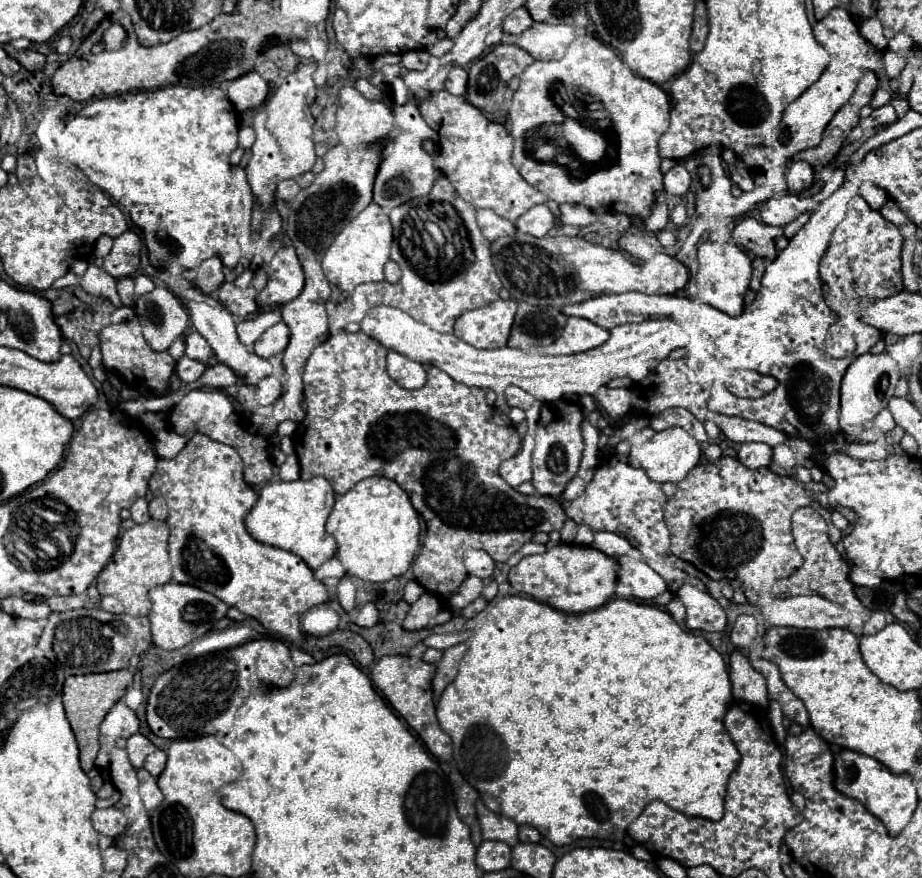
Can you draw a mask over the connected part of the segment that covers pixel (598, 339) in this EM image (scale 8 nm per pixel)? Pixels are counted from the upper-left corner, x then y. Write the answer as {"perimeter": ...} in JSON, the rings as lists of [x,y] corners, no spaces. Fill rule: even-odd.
{"perimeter":[[[570,316],[568,324],[562,332],[562,336],[548,348],[544,348],[546,354],[576,354],[584,352],[588,348],[596,348],[608,340],[608,330],[602,326],[596,326],[594,322],[578,316]]]}

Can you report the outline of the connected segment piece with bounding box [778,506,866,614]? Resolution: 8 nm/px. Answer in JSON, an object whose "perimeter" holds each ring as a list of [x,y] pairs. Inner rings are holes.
{"perimeter":[[[802,506],[792,514],[792,536],[794,536],[796,548],[804,556],[804,566],[800,570],[796,570],[796,574],[792,574],[790,578],[778,582],[780,598],[794,596],[794,594],[802,592],[802,584],[804,584],[810,592],[814,592],[822,598],[830,598],[830,600],[842,604],[850,612],[864,612],[866,614],[866,608],[856,600],[856,596],[852,592],[852,584],[846,580],[848,564],[842,560],[842,556],[834,550],[832,542],[828,540],[826,520],[818,512],[814,512],[812,508]]]}

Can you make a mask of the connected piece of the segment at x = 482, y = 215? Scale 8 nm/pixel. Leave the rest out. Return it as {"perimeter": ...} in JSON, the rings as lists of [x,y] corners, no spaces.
{"perimeter":[[[480,208],[476,210],[476,220],[478,220],[478,226],[482,230],[482,234],[492,240],[492,238],[500,238],[500,236],[508,236],[514,232],[514,222],[506,220],[506,218],[500,218],[498,214],[494,214],[492,210],[488,208]]]}

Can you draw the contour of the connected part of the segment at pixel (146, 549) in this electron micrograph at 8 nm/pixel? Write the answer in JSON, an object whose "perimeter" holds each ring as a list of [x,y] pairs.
{"perimeter":[[[150,518],[144,524],[136,524],[134,528],[126,530],[120,538],[120,544],[112,558],[106,562],[106,566],[100,570],[96,578],[96,586],[100,594],[112,594],[122,600],[126,606],[126,612],[132,616],[150,614],[152,604],[148,598],[148,592],[154,586],[166,584],[172,580],[172,564],[168,560],[168,538],[170,528],[166,520]]]}

